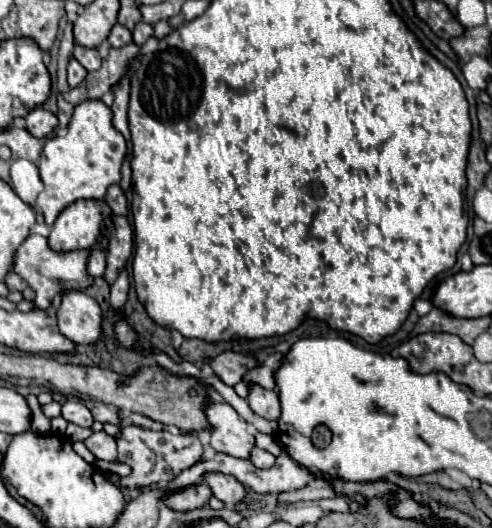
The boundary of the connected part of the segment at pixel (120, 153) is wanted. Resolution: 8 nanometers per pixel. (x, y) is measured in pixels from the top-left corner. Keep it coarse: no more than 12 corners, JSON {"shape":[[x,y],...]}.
{"shape":[[101,100],[75,106],[39,158],[47,224],[121,180],[125,138]]}

